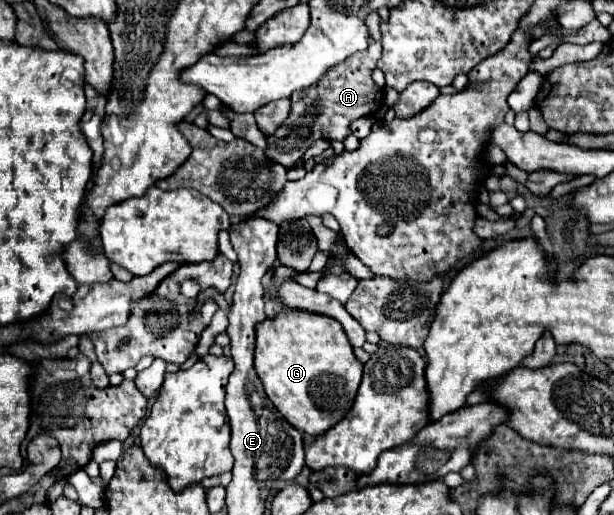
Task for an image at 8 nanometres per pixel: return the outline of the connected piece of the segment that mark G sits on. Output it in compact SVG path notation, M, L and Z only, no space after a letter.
M279 307L273 317L257 325L255 371L277 411L295 429L319 435L349 413L361 383L363 363L353 355L353 347L335 319Z

